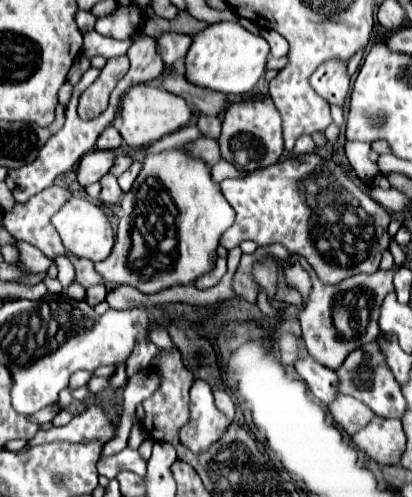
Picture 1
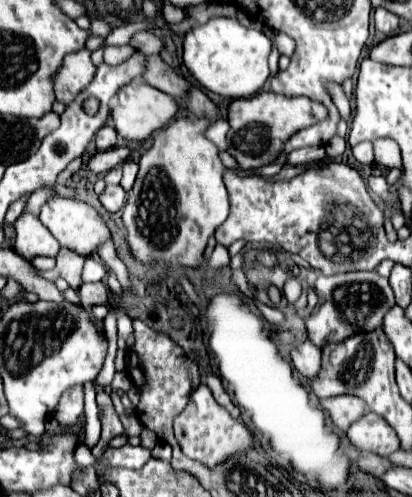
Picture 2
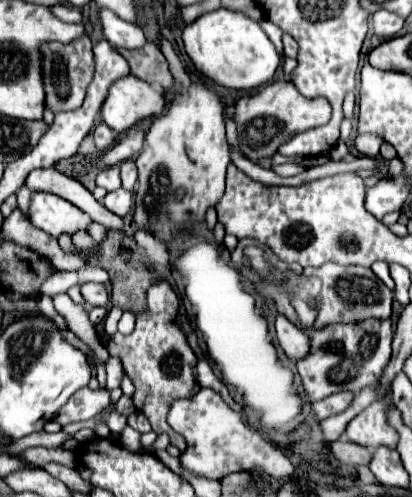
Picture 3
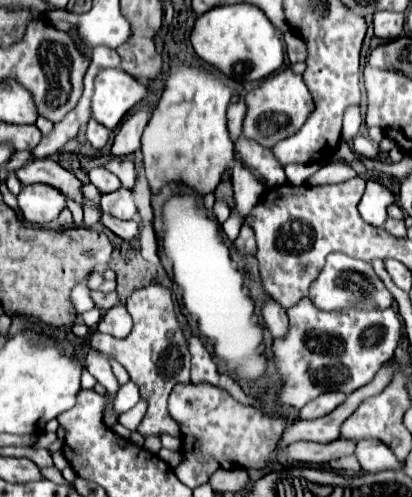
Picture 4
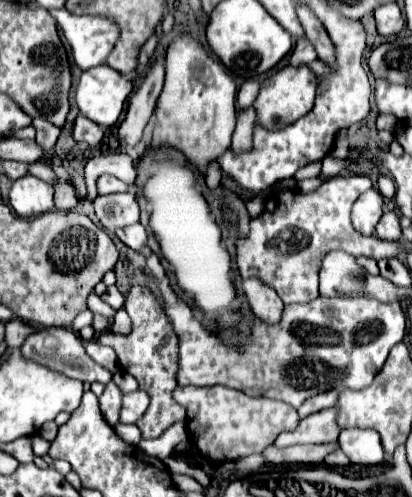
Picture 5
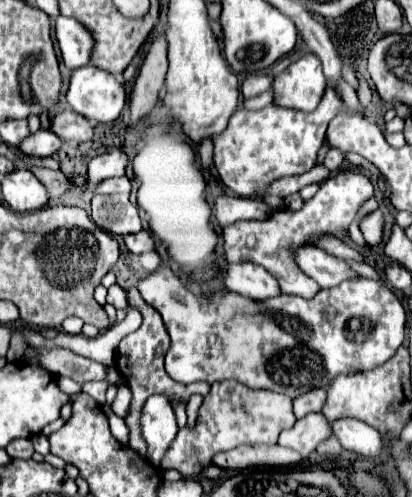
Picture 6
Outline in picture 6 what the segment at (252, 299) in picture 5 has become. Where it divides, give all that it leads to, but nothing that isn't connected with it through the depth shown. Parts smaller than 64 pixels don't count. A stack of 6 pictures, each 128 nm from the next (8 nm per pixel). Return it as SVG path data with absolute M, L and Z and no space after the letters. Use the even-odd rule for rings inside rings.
M254 262L230 264L224 276L224 284L228 290L240 292L242 296L252 296L256 300L266 300L282 294L278 280L266 268Z

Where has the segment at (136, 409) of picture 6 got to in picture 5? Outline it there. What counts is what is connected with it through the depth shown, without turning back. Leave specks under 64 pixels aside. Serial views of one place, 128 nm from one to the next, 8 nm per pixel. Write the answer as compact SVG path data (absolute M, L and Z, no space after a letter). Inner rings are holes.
M132 286L126 294L124 310L132 318L132 332L128 336L112 336L110 332L98 336L98 342L108 344L116 350L118 362L124 372L134 376L138 380L138 388L144 390L150 396L150 406L144 412L144 416L136 422L136 426L142 432L142 438L156 438L160 436L170 424L184 420L186 410L174 400L172 392L176 388L176 348L178 338L172 332L172 326L168 324L168 318L164 316L160 300L144 286Z

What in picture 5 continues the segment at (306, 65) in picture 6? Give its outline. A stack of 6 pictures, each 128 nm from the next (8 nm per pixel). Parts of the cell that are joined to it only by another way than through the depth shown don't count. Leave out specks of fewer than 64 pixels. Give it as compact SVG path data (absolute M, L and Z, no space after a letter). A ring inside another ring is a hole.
M284 66L282 70L278 70L276 74L264 78L260 94L254 102L256 114L258 114L258 122L270 130L276 128L284 128L286 124L296 122L300 116L308 114L314 106L316 100L316 86L318 86L318 76L306 66Z

